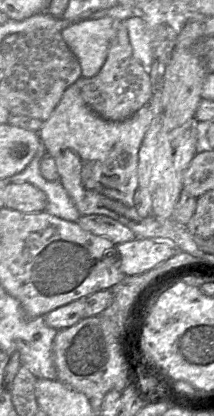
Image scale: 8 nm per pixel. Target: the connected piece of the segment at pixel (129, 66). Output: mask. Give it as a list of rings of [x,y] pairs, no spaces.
[[[123,21],[117,22],[106,60],[100,71],[90,78],[81,76],[74,84],[78,87],[85,104],[96,115],[110,122],[126,120],[149,103],[153,95],[150,75],[134,58],[128,32]]]

